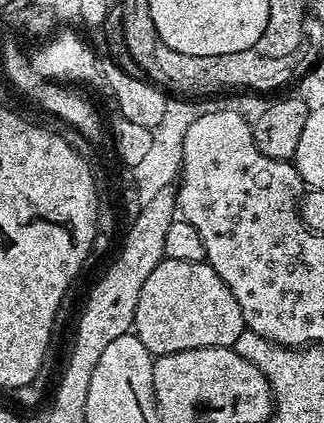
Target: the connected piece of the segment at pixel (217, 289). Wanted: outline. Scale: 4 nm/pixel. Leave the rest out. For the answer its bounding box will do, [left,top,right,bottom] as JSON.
[132,259,246,355]

